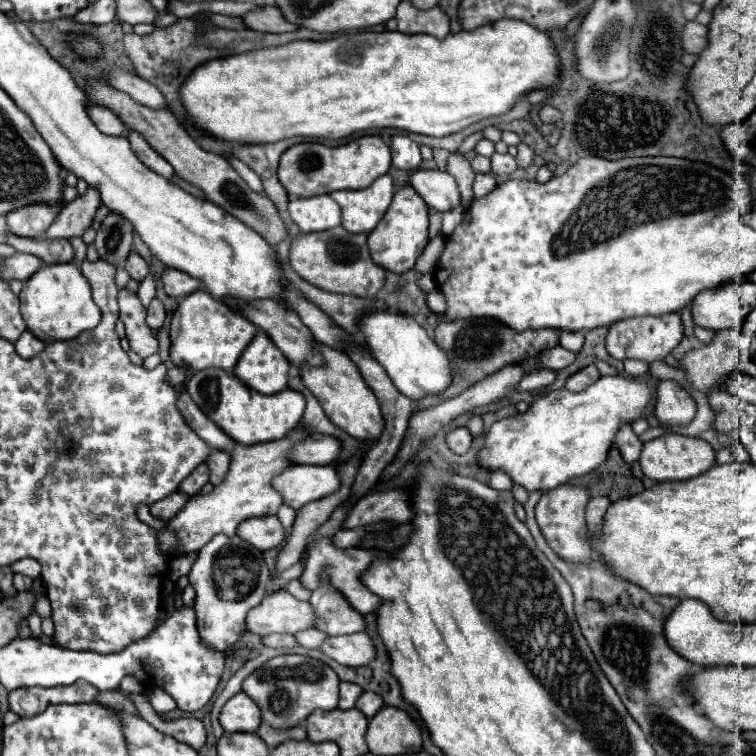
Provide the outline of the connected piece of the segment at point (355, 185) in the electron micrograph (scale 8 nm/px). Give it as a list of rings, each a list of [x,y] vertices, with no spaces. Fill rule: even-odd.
[[[364,135],[338,147],[328,147],[322,143],[298,143],[282,153],[278,179],[290,197],[316,197],[338,189],[364,189],[380,175],[386,175],[390,165],[390,147],[380,135]]]

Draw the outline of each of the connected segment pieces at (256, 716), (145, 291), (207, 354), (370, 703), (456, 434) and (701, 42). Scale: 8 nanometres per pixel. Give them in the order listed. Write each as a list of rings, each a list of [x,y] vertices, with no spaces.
[[[240,691],[222,707],[220,725],[226,733],[236,733],[236,729],[256,731],[260,725],[260,709],[244,691]]]
[[[150,273],[150,275],[140,283],[138,297],[140,297],[140,301],[148,307],[148,303],[154,299],[154,295],[156,295],[156,279],[154,279],[154,275]]]
[[[198,289],[186,299],[182,299],[172,315],[170,359],[174,365],[190,367],[192,371],[208,367],[232,371],[236,367],[236,361],[240,359],[240,353],[244,353],[256,331],[258,329],[256,325],[252,325],[252,321],[236,313],[226,303],[216,301],[206,289]]]
[[[362,693],[360,699],[356,701],[356,709],[360,709],[368,719],[374,717],[374,715],[380,711],[382,705],[384,705],[384,701],[382,701],[382,697],[376,695],[376,693]]]
[[[460,427],[460,429],[454,429],[446,435],[446,443],[448,447],[456,453],[456,455],[462,455],[470,449],[470,443],[472,443],[472,435],[466,427]]]
[[[696,21],[686,23],[684,31],[682,31],[682,43],[684,43],[684,51],[686,53],[702,53],[704,47],[708,47],[708,27],[700,25]]]

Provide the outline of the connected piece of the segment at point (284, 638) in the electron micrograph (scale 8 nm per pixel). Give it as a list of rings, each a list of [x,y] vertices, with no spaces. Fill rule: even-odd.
[[[266,635],[262,637],[262,643],[268,647],[298,647],[294,635]]]

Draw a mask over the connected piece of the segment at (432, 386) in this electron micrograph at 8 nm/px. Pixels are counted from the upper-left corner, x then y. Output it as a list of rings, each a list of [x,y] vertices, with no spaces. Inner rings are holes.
[[[372,311],[360,321],[360,333],[376,361],[386,369],[388,377],[412,401],[420,401],[428,395],[444,393],[452,385],[452,367],[448,365],[448,355],[440,349],[426,331],[404,315],[392,315],[388,311]]]

